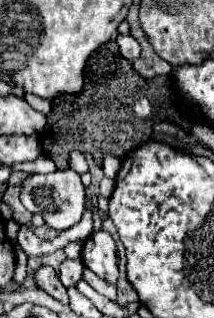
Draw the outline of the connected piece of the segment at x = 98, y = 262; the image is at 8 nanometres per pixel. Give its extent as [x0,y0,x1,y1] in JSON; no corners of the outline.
[82,231,118,285]

